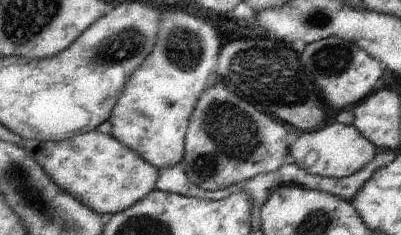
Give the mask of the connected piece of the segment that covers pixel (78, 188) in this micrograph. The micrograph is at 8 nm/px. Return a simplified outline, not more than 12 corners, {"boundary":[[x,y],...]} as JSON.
{"boundary":[[111,135],[17,144],[102,216],[151,194],[159,170]]}

